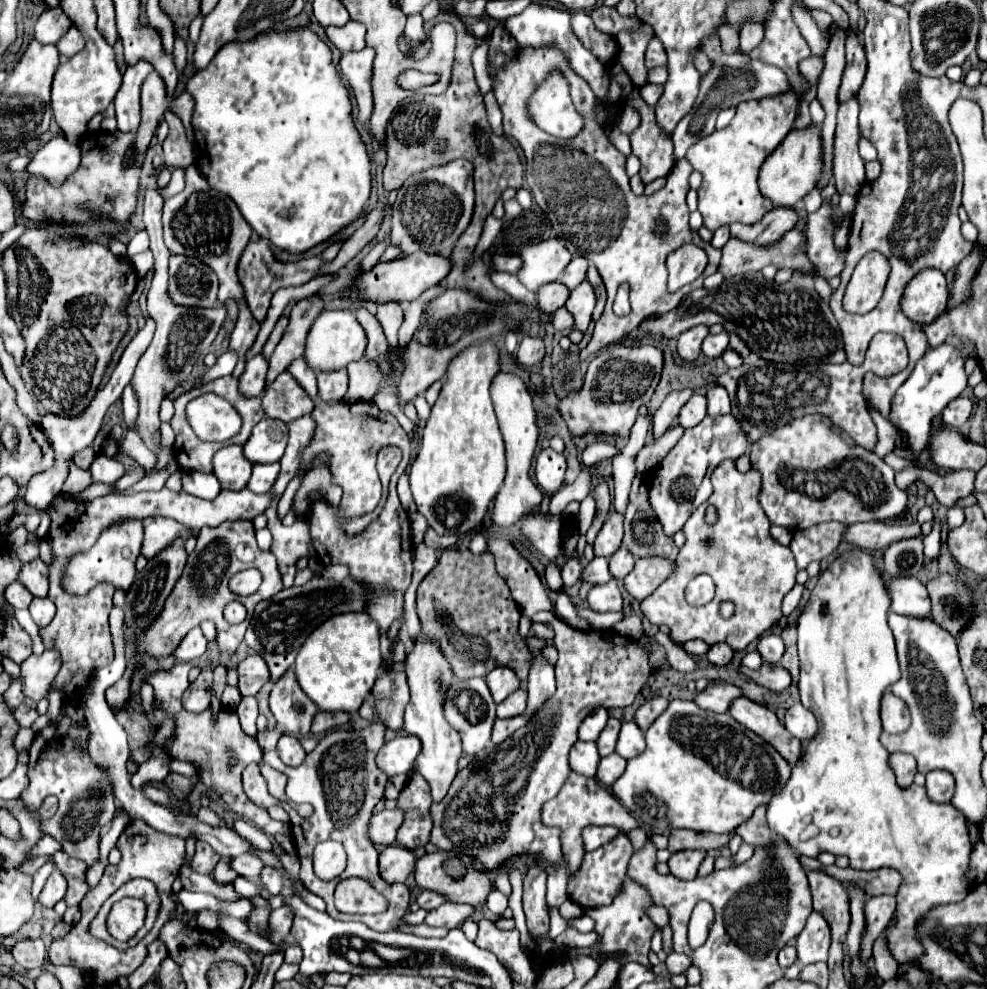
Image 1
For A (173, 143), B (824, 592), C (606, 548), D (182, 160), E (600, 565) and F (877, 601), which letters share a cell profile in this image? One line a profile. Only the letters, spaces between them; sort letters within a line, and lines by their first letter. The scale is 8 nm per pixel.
A D
B F
C
E

